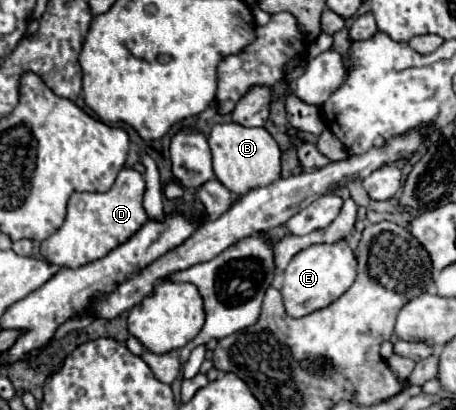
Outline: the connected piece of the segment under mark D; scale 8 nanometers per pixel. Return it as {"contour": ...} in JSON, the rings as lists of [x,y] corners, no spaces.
{"contour":[[[121,169],[115,185],[107,193],[73,193],[61,229],[41,243],[41,255],[49,263],[71,269],[105,257],[111,249],[125,243],[149,219],[143,209],[143,193],[145,181],[135,169]]]}

